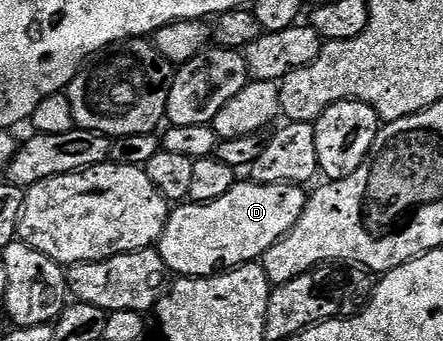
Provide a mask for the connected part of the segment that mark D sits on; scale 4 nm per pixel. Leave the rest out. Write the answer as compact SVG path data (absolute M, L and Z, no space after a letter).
M238 182L223 198L215 198L215 202L195 204L182 203L174 207L169 213L169 220L159 241L159 251L163 262L169 267L170 273L181 278L196 278L212 276L226 266L240 266L260 261L281 236L299 222L305 209L307 199L306 189L300 184L255 184L252 182Z

